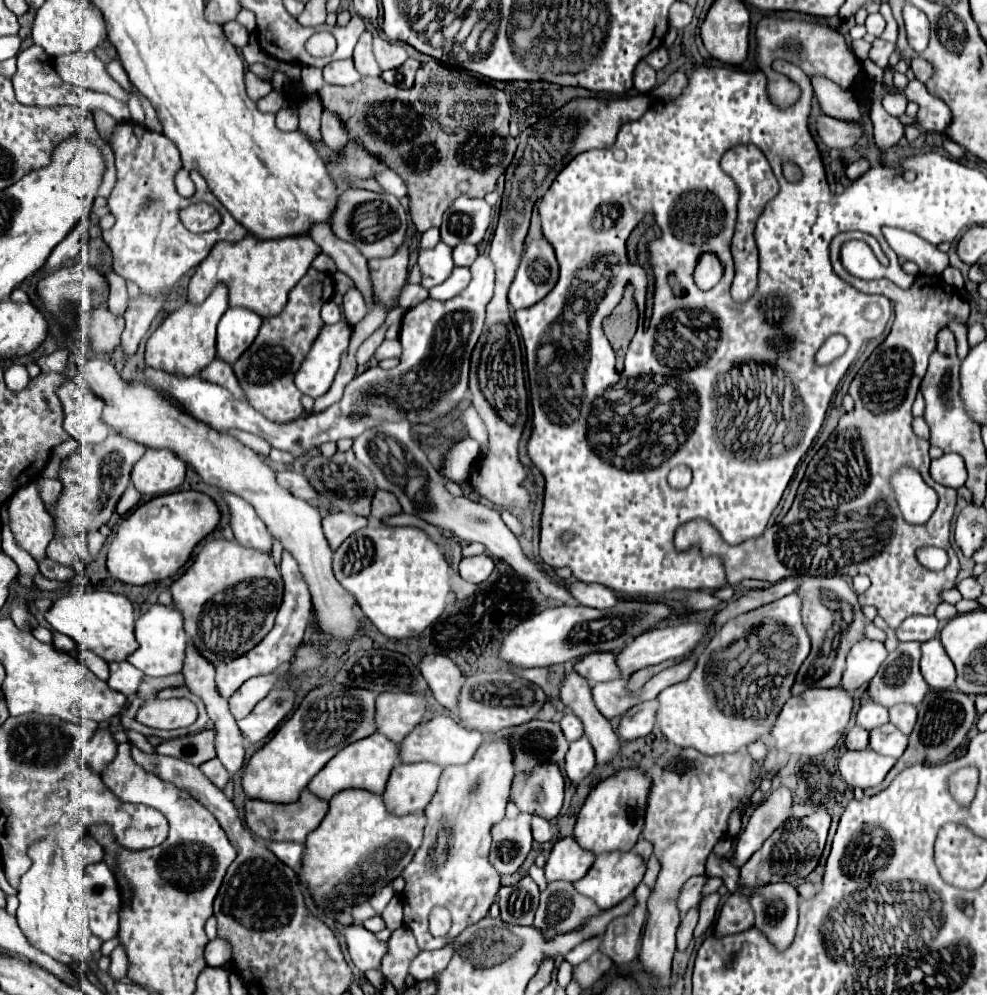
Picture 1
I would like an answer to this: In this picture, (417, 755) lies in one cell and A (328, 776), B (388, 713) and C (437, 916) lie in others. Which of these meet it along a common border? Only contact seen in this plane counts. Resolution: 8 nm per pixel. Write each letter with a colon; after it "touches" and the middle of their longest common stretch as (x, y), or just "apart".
A: touches (399, 752)
B: touches (413, 729)
C: apart

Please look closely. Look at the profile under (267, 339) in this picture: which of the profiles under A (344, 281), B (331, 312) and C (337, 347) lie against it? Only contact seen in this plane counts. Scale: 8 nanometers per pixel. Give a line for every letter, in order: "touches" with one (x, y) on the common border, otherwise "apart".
A: touches (333, 283)
B: touches (320, 310)
C: touches (302, 362)

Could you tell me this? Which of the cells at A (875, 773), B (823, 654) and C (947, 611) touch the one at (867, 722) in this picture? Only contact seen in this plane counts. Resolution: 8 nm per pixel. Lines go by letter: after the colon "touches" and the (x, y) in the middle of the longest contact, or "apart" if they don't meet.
A: apart
B: apart
C: apart

